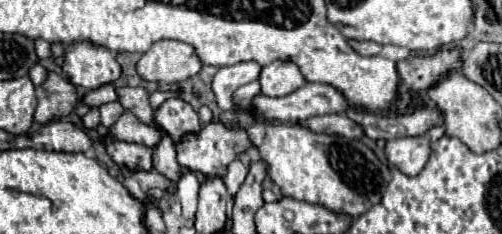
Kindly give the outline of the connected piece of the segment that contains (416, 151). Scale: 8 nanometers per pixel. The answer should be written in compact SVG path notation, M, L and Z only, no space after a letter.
M396 138L386 142L386 158L406 176L416 176L430 156L430 138Z

